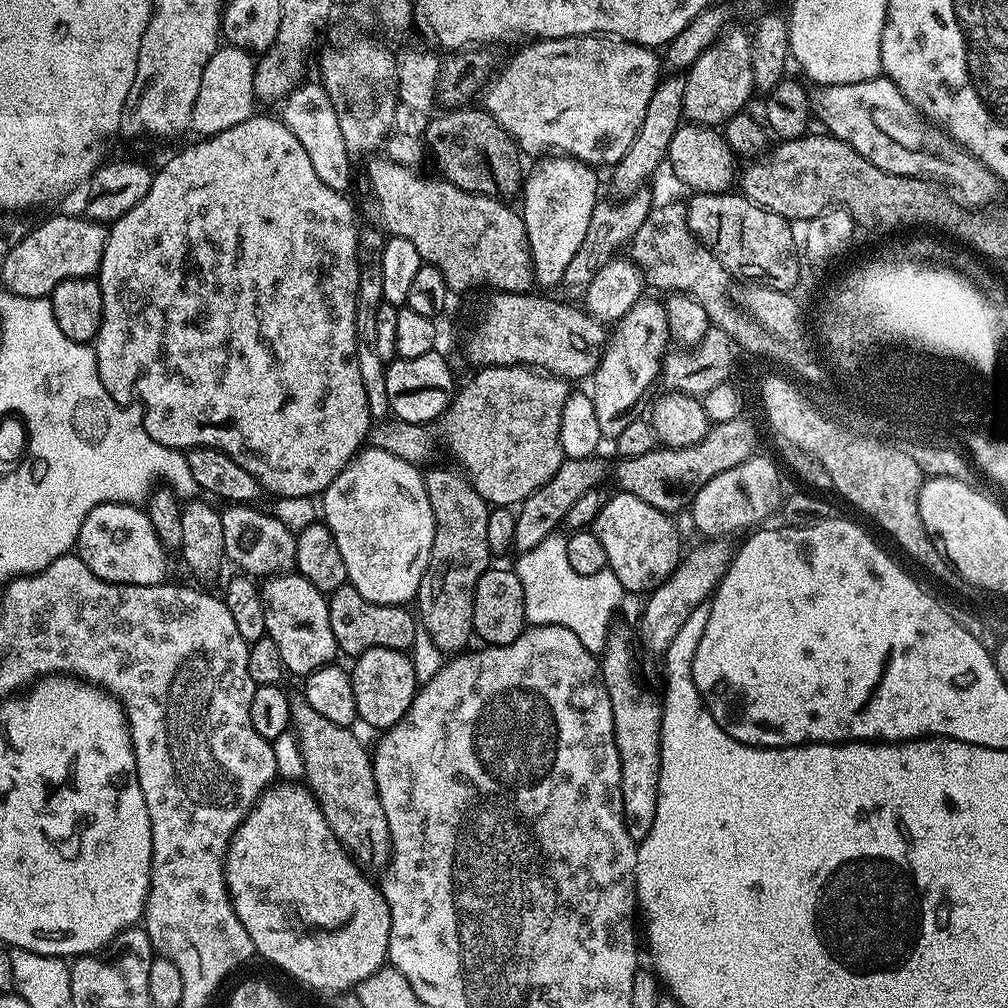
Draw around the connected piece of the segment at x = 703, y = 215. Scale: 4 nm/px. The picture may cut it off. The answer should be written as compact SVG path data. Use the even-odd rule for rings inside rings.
M698 192L689 195L686 200L686 217L688 229L692 235L712 252L714 258L729 273L744 273L747 276L760 276L766 278L769 288L789 286L796 278L796 264L789 255L788 232L776 216L756 211L756 204L751 204L748 199L739 194L727 192Z

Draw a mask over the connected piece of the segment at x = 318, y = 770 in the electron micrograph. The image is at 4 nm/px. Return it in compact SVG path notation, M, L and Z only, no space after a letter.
M302 698L292 700L291 725L300 742L303 779L308 780L306 788L319 804L334 838L338 838L361 872L383 873L392 858L392 839L386 810L382 810L369 749L368 752L364 749L363 742L352 733L351 727L343 728L338 726L338 722L330 722L330 718L322 718L322 714L318 714L318 710Z

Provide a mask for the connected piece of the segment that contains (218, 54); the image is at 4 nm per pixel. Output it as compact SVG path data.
M224 44L218 47L206 66L203 68L200 89L191 112L191 131L207 138L216 136L222 130L231 128L255 115L258 101L253 88L255 59L241 48Z

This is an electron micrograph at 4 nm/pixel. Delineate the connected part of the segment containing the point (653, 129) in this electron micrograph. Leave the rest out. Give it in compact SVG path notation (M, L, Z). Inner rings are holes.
M670 74L657 84L654 94L650 94L650 102L646 106L646 118L642 118L642 126L630 142L630 150L622 154L619 162L611 165L612 192L619 198L629 198L636 191L643 189L649 183L660 163L666 160L670 138L674 136L685 119L684 95L686 94L686 79L680 74Z

